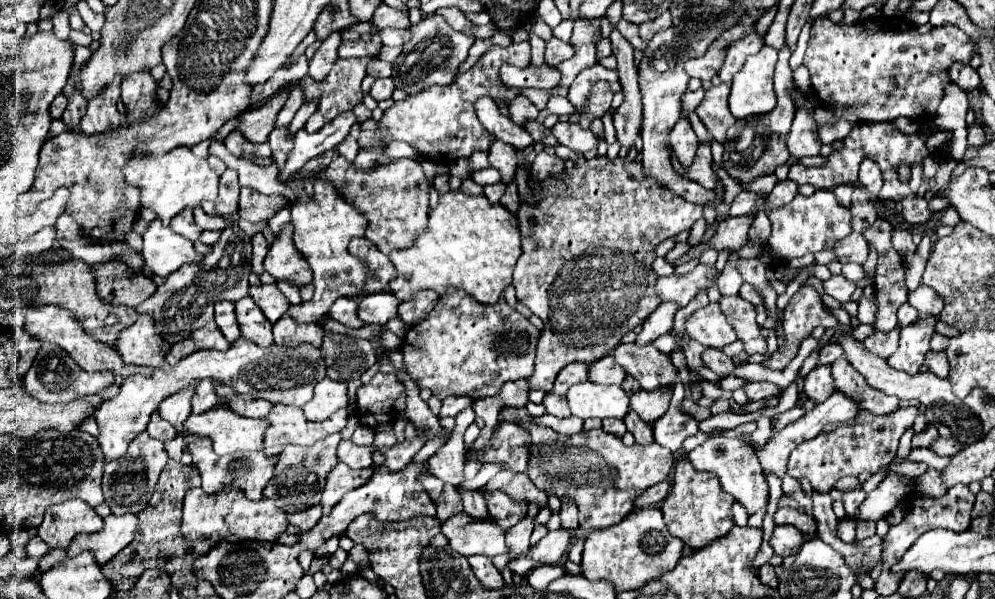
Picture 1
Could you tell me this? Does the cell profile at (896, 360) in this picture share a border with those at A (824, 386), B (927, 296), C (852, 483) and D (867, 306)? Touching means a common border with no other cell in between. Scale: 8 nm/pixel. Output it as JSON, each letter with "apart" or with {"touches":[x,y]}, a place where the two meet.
{"A":"apart","B":{"touches":[929,313]},"C":"apart","D":"apart"}

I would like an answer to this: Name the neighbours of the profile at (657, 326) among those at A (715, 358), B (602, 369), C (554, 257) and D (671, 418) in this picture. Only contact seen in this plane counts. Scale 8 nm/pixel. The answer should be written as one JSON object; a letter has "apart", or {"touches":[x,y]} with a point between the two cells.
{"A":"apart","B":"apart","C":{"touches":[650,313]},"D":"apart"}

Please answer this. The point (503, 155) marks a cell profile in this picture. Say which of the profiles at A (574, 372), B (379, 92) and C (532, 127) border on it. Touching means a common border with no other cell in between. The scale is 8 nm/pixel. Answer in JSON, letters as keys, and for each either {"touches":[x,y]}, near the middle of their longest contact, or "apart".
{"A":"apart","B":"apart","C":"apart"}

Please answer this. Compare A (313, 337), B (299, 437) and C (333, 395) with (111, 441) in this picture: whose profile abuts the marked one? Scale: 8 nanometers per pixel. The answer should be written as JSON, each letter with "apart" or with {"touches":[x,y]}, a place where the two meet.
{"A":{"touches":[297,345]},"B":{"touches":[288,404]},"C":{"touches":[313,390]}}

